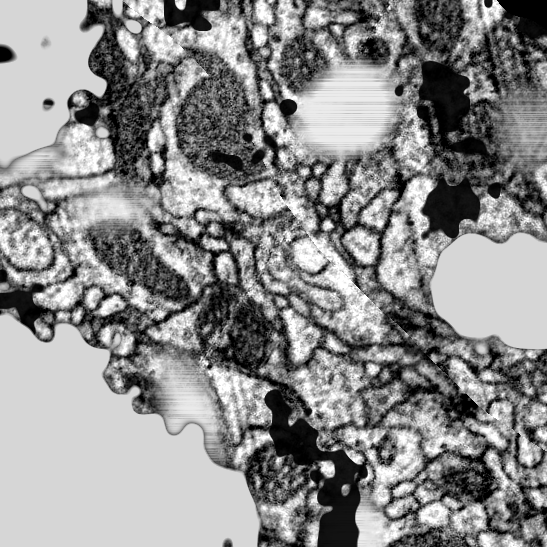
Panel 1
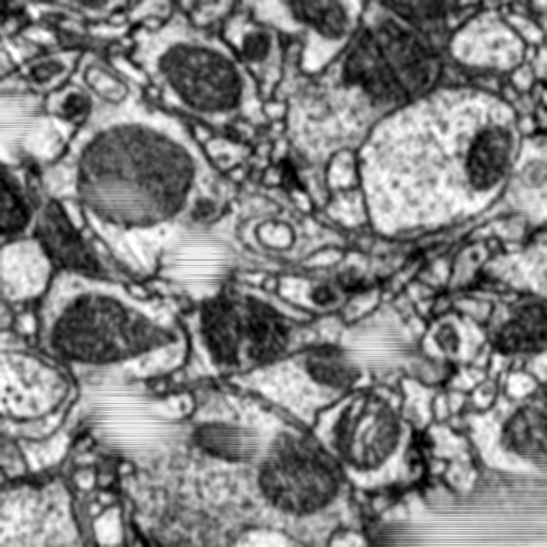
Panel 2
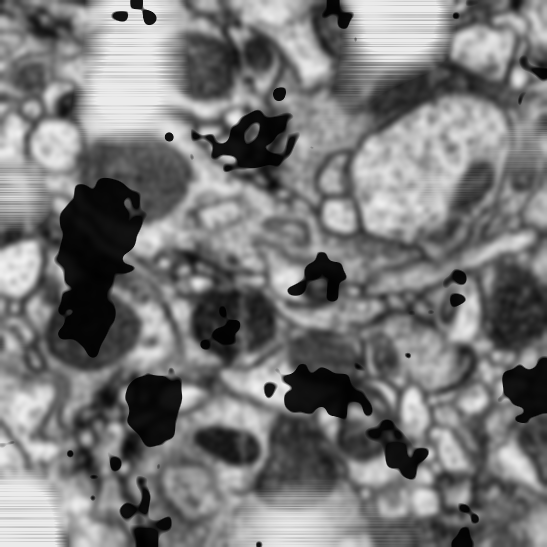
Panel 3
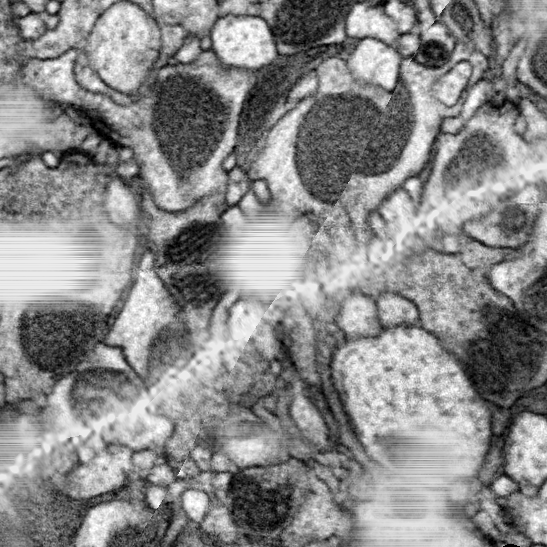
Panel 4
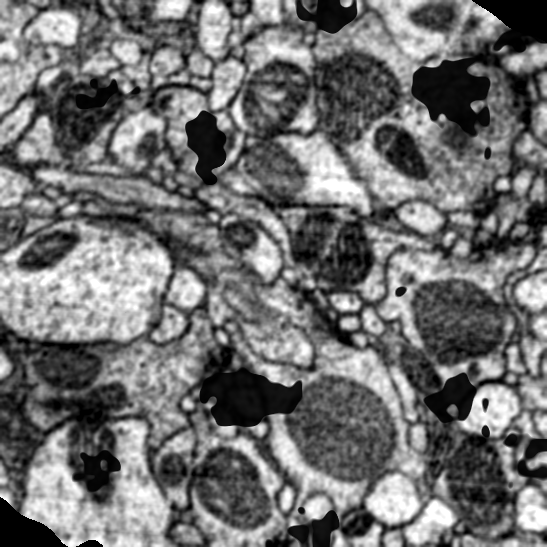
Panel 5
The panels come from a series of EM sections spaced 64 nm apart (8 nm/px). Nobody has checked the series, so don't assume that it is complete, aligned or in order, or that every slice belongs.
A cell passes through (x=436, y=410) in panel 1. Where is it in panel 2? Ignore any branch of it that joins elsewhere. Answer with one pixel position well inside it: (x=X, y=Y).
(x=480, y=311)

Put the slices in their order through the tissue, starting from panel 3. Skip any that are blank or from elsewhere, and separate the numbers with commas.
3, 5, 4, 2, 1

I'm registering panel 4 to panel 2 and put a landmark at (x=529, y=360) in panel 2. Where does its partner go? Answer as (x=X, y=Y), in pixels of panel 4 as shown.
(x=222, y=512)

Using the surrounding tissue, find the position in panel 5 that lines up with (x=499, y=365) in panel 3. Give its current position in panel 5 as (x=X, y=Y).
(x=129, y=78)

